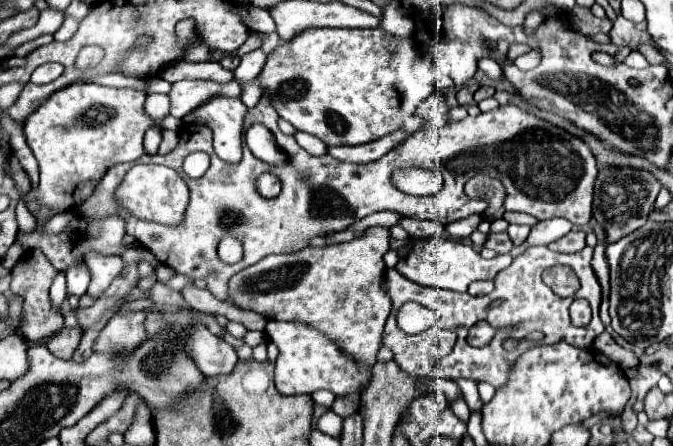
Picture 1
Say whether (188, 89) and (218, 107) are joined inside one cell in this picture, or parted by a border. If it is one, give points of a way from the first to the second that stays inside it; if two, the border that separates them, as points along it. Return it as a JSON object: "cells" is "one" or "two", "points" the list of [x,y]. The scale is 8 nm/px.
{"cells":"two","points":[[182,120],[188,117],[193,110],[200,108],[213,98],[229,97],[241,99]]}

